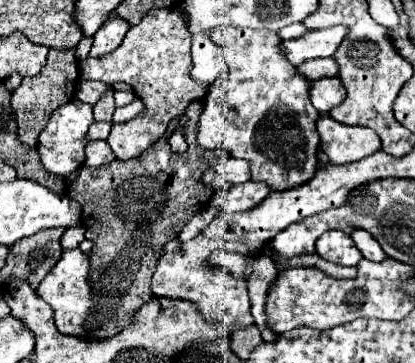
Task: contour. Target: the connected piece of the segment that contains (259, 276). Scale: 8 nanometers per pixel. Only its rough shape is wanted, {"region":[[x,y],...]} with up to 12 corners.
{"region":[[270,257],[254,260],[247,281],[251,314],[268,342],[280,336],[268,326],[265,305],[277,268]]}

